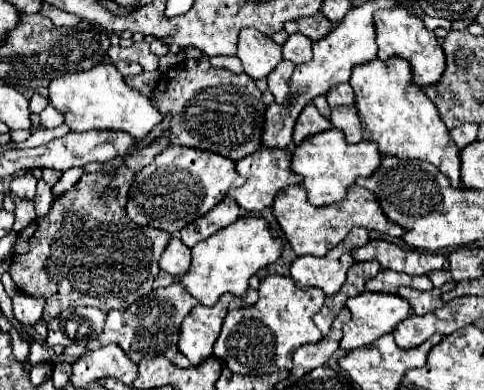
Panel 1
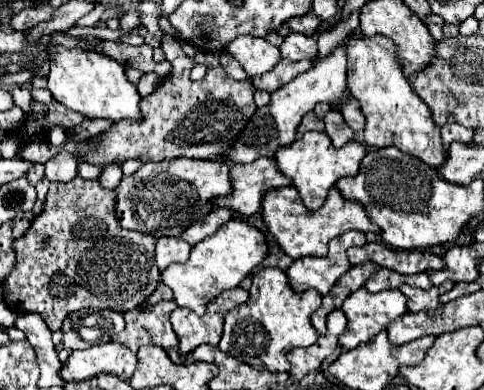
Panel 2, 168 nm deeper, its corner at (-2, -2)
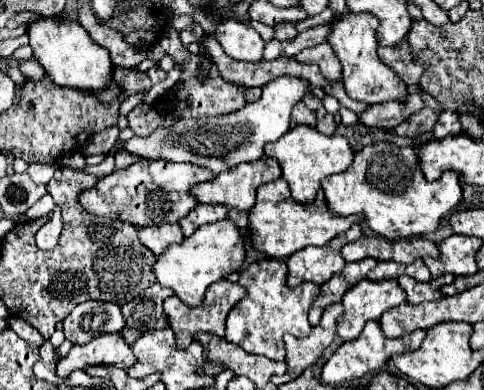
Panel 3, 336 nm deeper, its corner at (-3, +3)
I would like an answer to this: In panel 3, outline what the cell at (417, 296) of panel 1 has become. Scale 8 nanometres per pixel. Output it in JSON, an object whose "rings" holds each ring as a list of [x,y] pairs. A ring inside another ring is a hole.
{"rings":[[[399,276],[397,282],[407,292],[409,304],[421,304],[427,300],[439,300],[441,298],[439,290],[433,290],[431,282],[417,282],[415,278],[409,278],[409,276]]]}

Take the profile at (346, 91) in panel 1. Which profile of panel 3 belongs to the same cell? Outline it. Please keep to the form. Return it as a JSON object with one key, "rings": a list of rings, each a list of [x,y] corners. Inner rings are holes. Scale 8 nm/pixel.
{"rings":[[[409,94],[407,100],[403,100],[403,102],[391,100],[391,102],[375,104],[371,108],[367,108],[359,118],[361,118],[361,124],[365,124],[365,126],[377,126],[377,128],[393,130],[395,126],[405,122],[409,116],[419,112],[423,106],[425,104],[423,104],[421,94]]]}

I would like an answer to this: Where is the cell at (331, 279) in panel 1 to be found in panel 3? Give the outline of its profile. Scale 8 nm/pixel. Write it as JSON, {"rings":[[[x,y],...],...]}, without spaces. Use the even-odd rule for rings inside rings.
{"rings":[[[353,224],[345,234],[339,234],[333,238],[327,246],[317,248],[317,246],[307,246],[287,258],[287,268],[289,268],[289,278],[287,284],[291,288],[303,284],[305,280],[323,284],[331,276],[339,274],[345,266],[345,260],[341,256],[341,248],[347,242],[359,240],[361,238],[361,228],[359,224]]]}

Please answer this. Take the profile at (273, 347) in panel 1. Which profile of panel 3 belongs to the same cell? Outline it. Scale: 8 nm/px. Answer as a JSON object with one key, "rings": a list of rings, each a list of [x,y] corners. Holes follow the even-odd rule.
{"rings":[[[263,258],[249,264],[241,276],[239,284],[247,290],[247,296],[229,312],[225,340],[239,344],[249,354],[261,354],[271,360],[285,360],[283,334],[291,332],[297,338],[309,334],[311,324],[307,312],[319,294],[319,286],[313,282],[303,282],[303,286],[287,286],[287,266],[275,258]]]}

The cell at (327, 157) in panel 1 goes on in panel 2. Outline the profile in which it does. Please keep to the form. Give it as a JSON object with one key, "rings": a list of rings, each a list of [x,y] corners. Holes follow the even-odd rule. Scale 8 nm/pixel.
{"rings":[[[308,131],[300,139],[296,139],[292,145],[282,147],[282,151],[278,149],[276,161],[280,171],[286,177],[290,177],[294,187],[300,191],[302,203],[308,209],[318,209],[322,207],[322,203],[326,201],[326,193],[336,185],[338,179],[356,175],[360,171],[360,161],[364,159],[364,155],[366,155],[366,147],[362,143],[352,141],[338,149],[330,143],[330,137],[326,133]]]}

